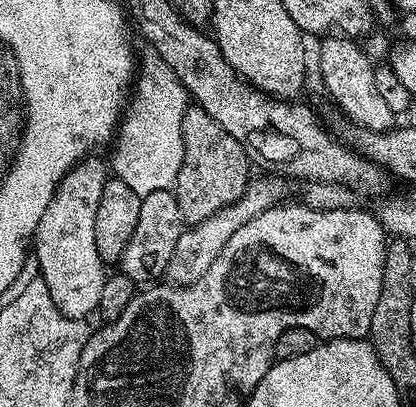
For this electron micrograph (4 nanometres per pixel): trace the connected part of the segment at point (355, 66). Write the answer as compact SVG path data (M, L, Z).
M333 34L321 44L317 60L321 63L321 80L329 96L365 132L387 132L394 127L395 115L383 102L375 84L375 64L364 47L357 48L358 41Z

